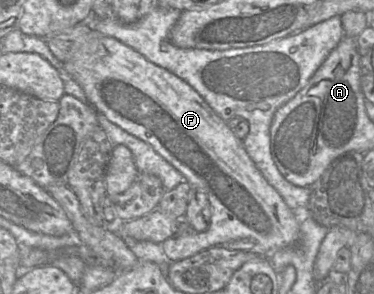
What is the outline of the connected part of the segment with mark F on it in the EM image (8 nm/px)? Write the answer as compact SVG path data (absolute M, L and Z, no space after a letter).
M91 30L84 37L79 37L76 42L78 43L78 50L67 62L63 63L64 72L67 76L72 77L82 87L84 93L86 94L87 102L98 112L98 114L103 114L110 122L150 144L158 154L160 154L180 173L182 173L192 187L202 190L208 197L211 205L211 221L207 230L202 232L176 234L175 236L160 243L161 248L169 261L173 262L181 260L193 256L205 249L214 246L221 246L235 240L252 240L262 249L262 251L277 251L278 249L288 247L297 241L299 236L300 216L302 216L301 212L297 213L285 204L279 193L271 185L269 185L258 168L255 166L254 162L247 154L242 140L234 134L233 129L227 125L227 122L207 104L207 102L193 87L165 68L152 63L142 54L124 44L120 40L104 35L98 31Z

